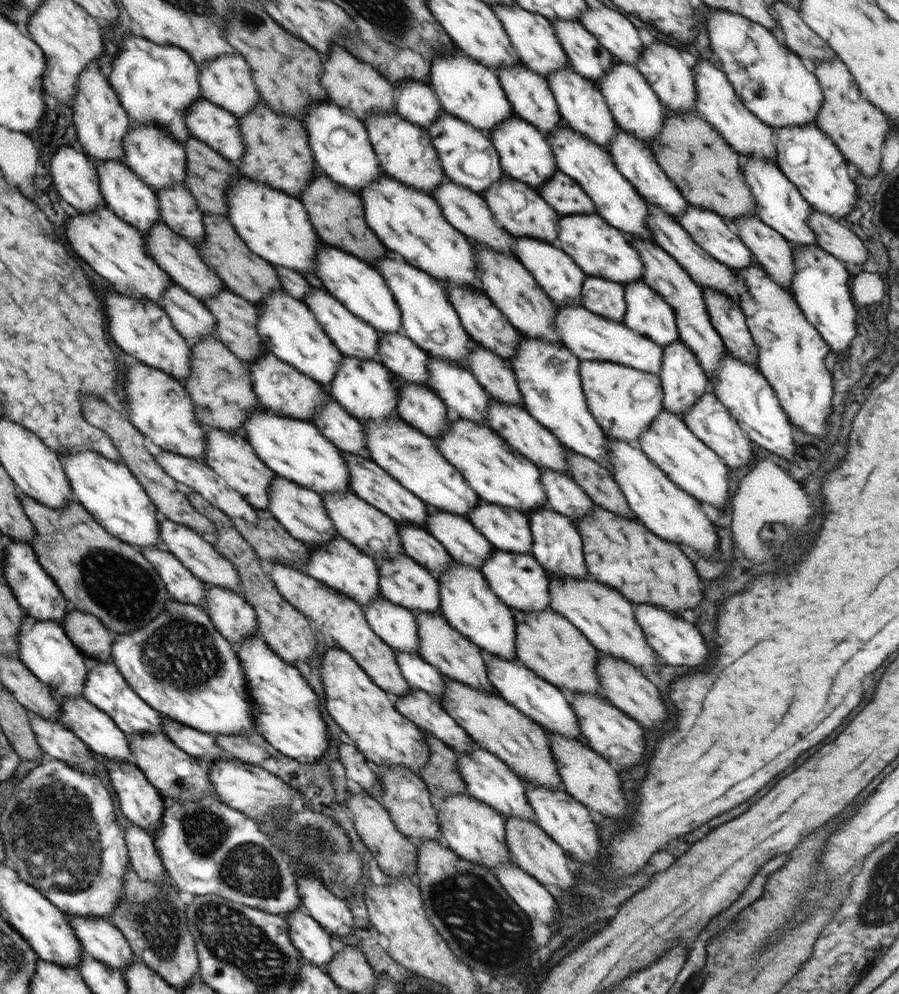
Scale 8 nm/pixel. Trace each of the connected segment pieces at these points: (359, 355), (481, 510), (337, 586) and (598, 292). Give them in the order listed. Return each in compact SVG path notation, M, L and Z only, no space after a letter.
M312 287L303 302L306 303L324 332L332 339L334 346L343 355L354 357L356 360L364 360L364 362L370 360L370 362L380 363L378 341L382 333L373 326L366 324L361 318L354 316L354 313L350 312L337 298L334 298L326 288Z
M483 502L470 511L467 518L498 550L526 554L532 548L528 514Z
M334 537L328 544L309 547L305 572L339 593L345 594L361 606L382 597L378 586L378 567L373 558L342 537Z
M586 275L581 290L581 304L594 314L622 323L626 312L624 287L624 283Z

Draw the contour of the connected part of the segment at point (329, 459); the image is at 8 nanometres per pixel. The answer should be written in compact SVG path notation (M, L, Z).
M266 408L252 411L245 418L246 440L248 444L254 449L258 458L271 468L276 475L287 478L300 486L314 490L316 494L324 496L324 494L334 494L334 491L340 492L352 491L349 485L350 473L346 461L343 460L342 452L330 440L327 440L319 431L317 427L311 422L304 422L304 420L293 419L292 417L285 417Z

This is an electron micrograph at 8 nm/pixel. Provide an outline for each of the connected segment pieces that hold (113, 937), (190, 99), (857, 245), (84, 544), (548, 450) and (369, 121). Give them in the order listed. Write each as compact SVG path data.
M68 915L78 940L88 955L124 972L137 959L124 933L108 919Z
M131 33L123 37L122 47L112 63L109 81L135 122L156 123L183 144L192 137L185 125L185 112L196 99L202 99L199 70L200 66L185 49L176 45L154 44L146 37Z
M813 210L807 223L816 233L817 244L844 264L849 262L851 265L863 265L866 262L868 249L844 222Z
M22 494L21 500L26 516L34 525L35 537L30 545L73 608L93 614L108 630L124 634L142 629L165 611L168 602L174 600L146 557L136 547L110 533L80 502L70 502L64 508L48 508L30 496Z
M492 399L487 410L487 420L490 428L506 441L512 449L529 458L535 465L570 475L567 465L565 447L546 427L527 412L525 407L510 403L496 402Z
M372 113L363 123L385 174L429 195L446 179L428 130L412 124L397 113Z

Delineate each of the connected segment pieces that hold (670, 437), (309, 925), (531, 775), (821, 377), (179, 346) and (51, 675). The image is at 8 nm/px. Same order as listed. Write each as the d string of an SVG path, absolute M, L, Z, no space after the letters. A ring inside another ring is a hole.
M662 409L644 432L639 436L638 445L650 460L654 461L686 494L690 494L699 502L707 502L716 508L724 507L728 498L728 472L730 467L709 447L702 442L683 422L683 418Z
M304 910L290 912L285 916L292 944L300 951L301 958L319 966L325 973L327 964L334 956L332 936Z
M446 675L443 681L444 692L440 698L443 709L475 742L503 760L524 782L532 781L549 789L564 788L546 730L499 694L479 691Z
M758 262L752 263L746 268L733 271L733 281L739 292L739 307L746 317L748 330L758 349L759 372L770 383L780 406L787 414L792 425L800 428L806 434L824 436L828 414L832 412L832 370L830 366L831 352L829 344L822 335L810 324L793 295L783 289Z
M116 289L104 292L103 306L106 306L107 331L112 340L126 354L134 356L140 363L176 378L178 382L188 380L190 364L193 363L192 348L185 337L177 331L173 321L161 305L140 297L126 296Z
M28 611L25 613L21 632L17 638L18 645L21 646L19 659L33 671L40 681L49 685L56 696L82 697L88 667L86 656L82 654L78 646L73 644L63 624L56 621L38 620L30 616Z

